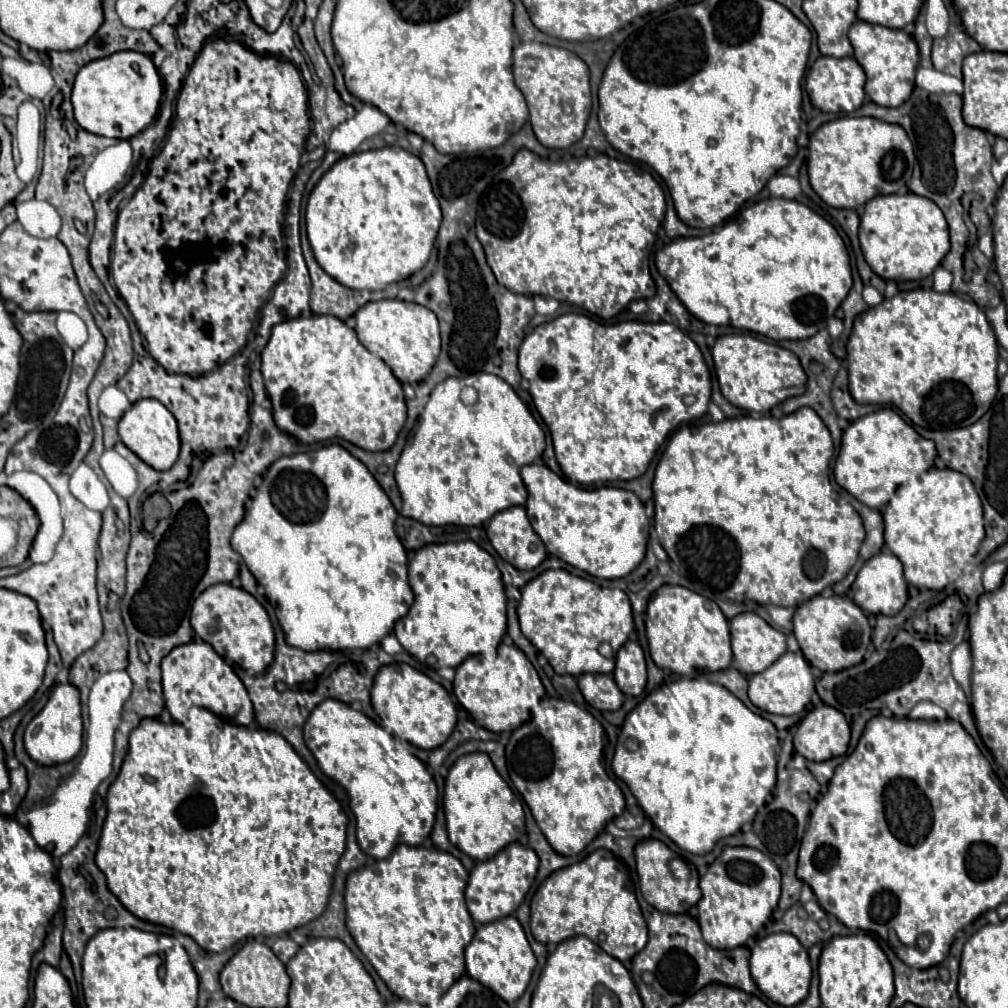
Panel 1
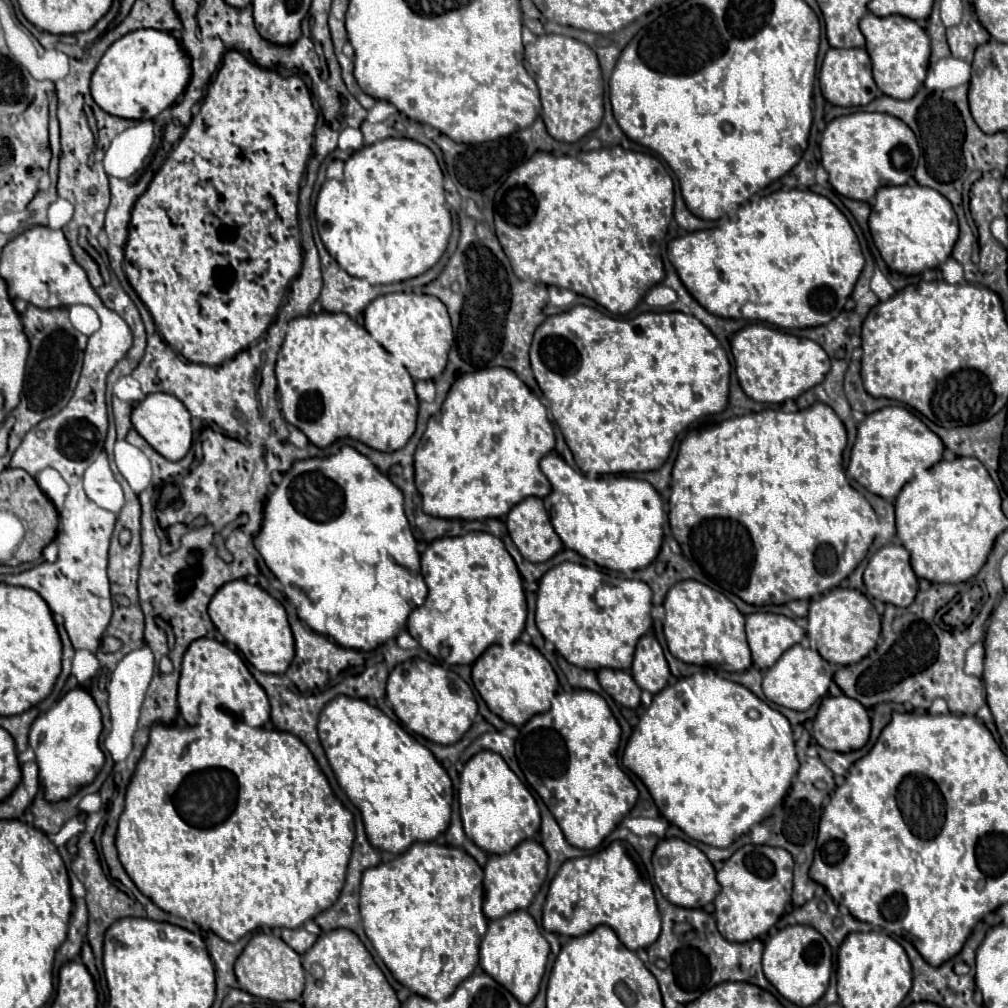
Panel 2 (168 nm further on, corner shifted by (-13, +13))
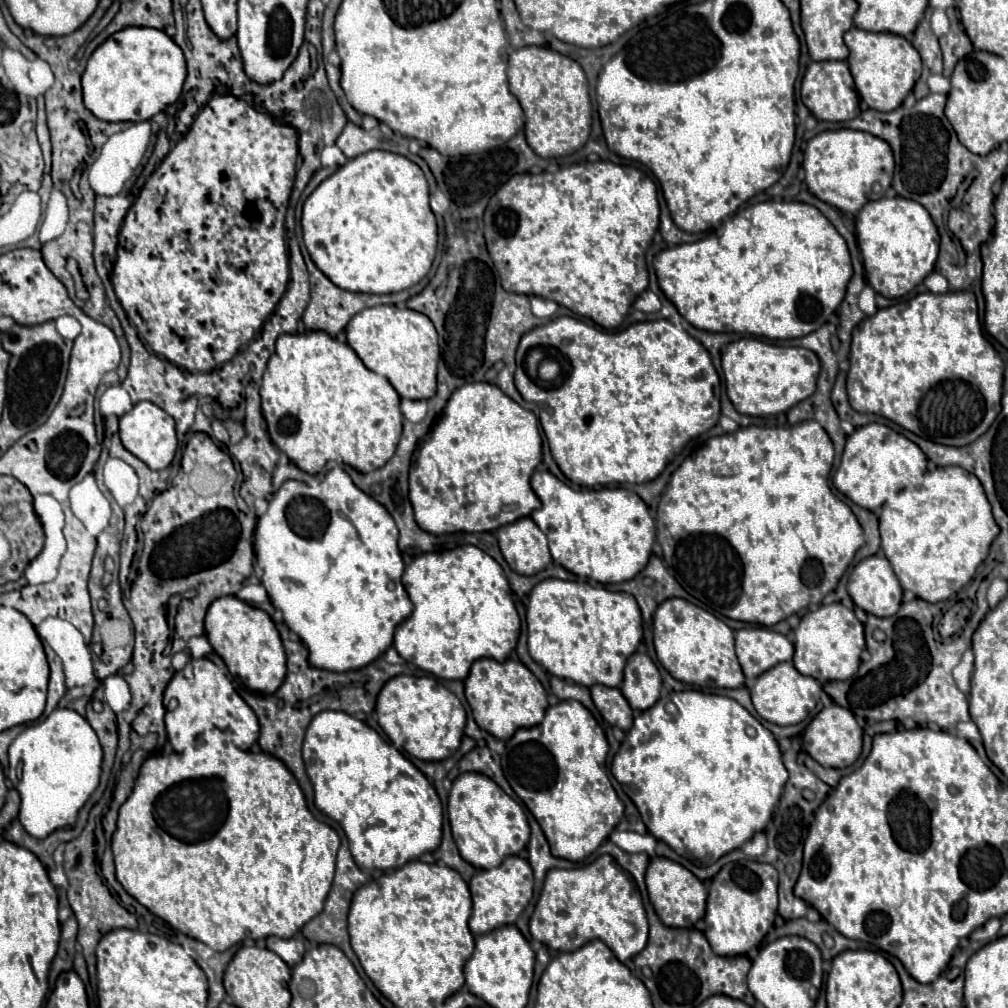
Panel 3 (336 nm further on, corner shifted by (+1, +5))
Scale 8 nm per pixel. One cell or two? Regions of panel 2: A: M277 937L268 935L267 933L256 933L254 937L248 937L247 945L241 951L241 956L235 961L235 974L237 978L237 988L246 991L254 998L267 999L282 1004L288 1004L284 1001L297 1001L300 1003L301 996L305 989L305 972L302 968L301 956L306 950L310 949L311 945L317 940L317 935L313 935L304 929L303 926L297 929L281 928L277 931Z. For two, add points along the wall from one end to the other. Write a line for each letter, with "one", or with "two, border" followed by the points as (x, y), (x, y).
A: two, border (278, 934), (291, 948), (301, 955)

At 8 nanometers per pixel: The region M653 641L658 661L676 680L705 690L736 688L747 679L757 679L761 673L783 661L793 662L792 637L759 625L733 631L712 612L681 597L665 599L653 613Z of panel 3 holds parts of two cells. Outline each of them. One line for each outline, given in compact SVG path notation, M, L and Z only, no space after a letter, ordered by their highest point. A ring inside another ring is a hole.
M671 597L657 605L651 626L658 661L674 679L705 690L745 685L735 652L735 631L712 612L684 598Z
M759 625L735 631L735 652L745 680L757 679L761 673L783 661L793 662L792 637Z

